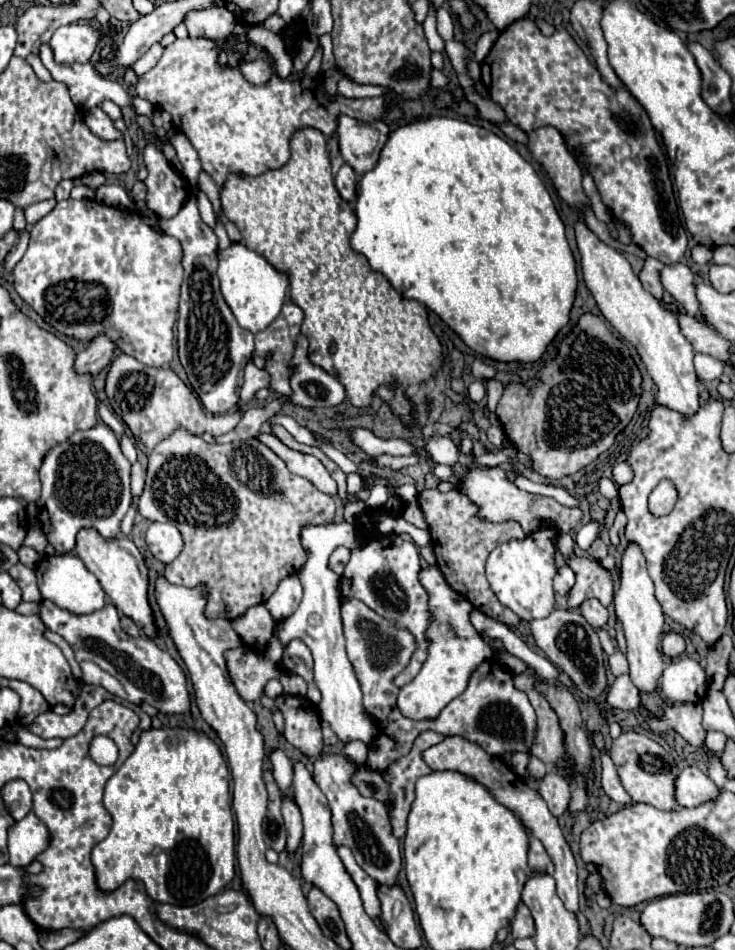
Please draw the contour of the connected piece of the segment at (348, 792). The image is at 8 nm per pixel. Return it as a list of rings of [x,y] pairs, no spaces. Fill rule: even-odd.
[[[322,754],[314,762],[314,780],[330,802],[334,840],[338,846],[348,846],[354,852],[360,868],[370,874],[370,878],[374,878],[380,886],[394,886],[402,864],[400,842],[392,834],[388,810],[384,808],[384,804],[360,796],[360,792],[356,792],[356,786],[352,784],[352,772],[356,772],[356,766],[342,754]]]

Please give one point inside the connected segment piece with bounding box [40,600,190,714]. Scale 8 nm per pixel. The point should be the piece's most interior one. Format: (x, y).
(149, 674)

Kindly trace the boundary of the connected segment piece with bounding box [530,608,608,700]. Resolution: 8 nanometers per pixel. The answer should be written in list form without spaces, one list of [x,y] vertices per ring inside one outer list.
[[[556,608],[548,618],[532,620],[530,628],[536,640],[536,646],[546,654],[546,658],[556,668],[560,668],[564,674],[570,676],[570,680],[586,698],[596,700],[606,692],[608,676],[606,676],[606,664],[604,664],[604,650],[600,646],[596,630],[584,620],[580,612]]]

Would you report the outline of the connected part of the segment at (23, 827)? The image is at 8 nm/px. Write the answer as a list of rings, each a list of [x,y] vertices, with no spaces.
[[[34,812],[16,820],[8,828],[8,850],[12,866],[28,866],[48,846],[48,828],[36,818]]]

